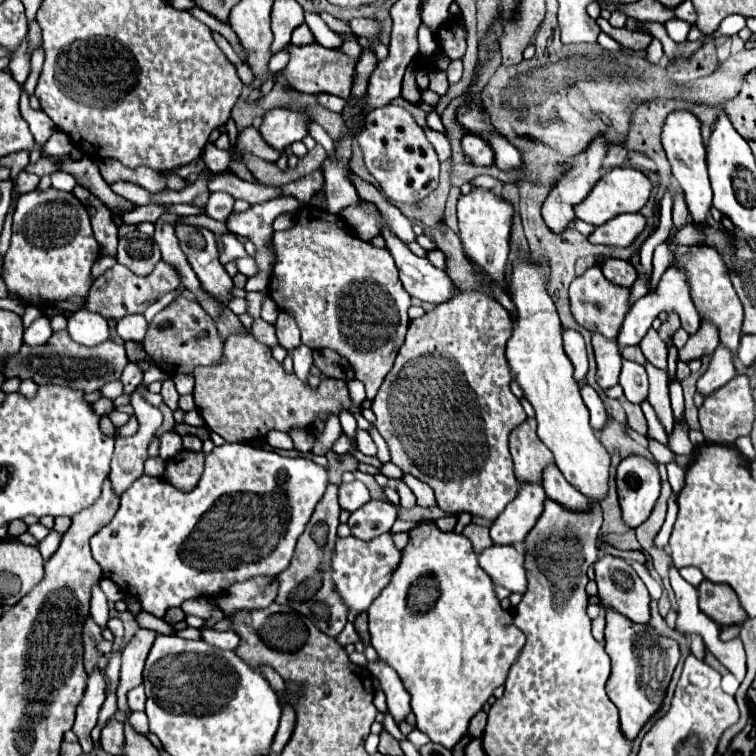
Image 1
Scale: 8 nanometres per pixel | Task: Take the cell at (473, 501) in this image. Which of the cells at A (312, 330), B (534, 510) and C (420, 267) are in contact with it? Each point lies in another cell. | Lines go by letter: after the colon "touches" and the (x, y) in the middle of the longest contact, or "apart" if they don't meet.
A: touches (393, 362)
B: touches (508, 503)
C: touches (448, 299)

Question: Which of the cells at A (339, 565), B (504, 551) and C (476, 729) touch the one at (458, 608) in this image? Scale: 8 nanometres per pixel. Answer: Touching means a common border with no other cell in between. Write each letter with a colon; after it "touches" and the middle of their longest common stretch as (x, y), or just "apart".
A: touches (388, 583)
B: touches (484, 571)
C: touches (470, 720)

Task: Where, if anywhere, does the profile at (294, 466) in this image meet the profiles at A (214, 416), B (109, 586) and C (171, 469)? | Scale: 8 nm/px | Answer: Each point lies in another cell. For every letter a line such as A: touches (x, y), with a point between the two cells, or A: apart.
A: touches (236, 442)
B: touches (116, 584)
C: touches (194, 487)

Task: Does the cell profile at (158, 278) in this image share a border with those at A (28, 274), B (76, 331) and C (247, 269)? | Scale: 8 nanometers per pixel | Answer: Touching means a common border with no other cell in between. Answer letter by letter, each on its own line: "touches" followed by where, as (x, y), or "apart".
A: touches (90, 289)
B: touches (95, 312)
C: apart

